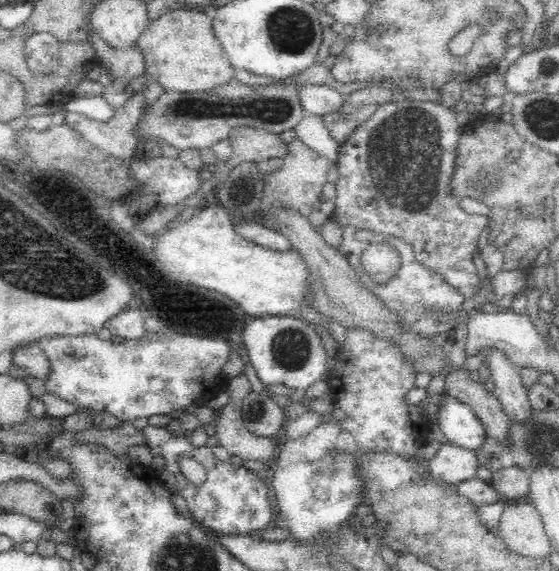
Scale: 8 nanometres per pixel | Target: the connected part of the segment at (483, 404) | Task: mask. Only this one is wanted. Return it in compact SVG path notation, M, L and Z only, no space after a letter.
M450 368L450 372L444 376L444 392L470 406L476 418L482 422L486 434L494 436L502 446L506 446L510 416L504 412L504 406L496 396L490 396L480 382L470 378L470 372L464 368Z

